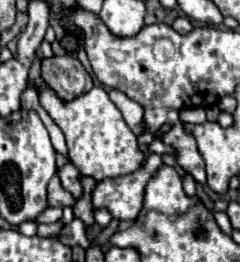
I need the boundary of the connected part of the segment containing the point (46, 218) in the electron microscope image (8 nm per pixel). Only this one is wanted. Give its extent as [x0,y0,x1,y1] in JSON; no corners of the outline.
[37,208,62,224]

